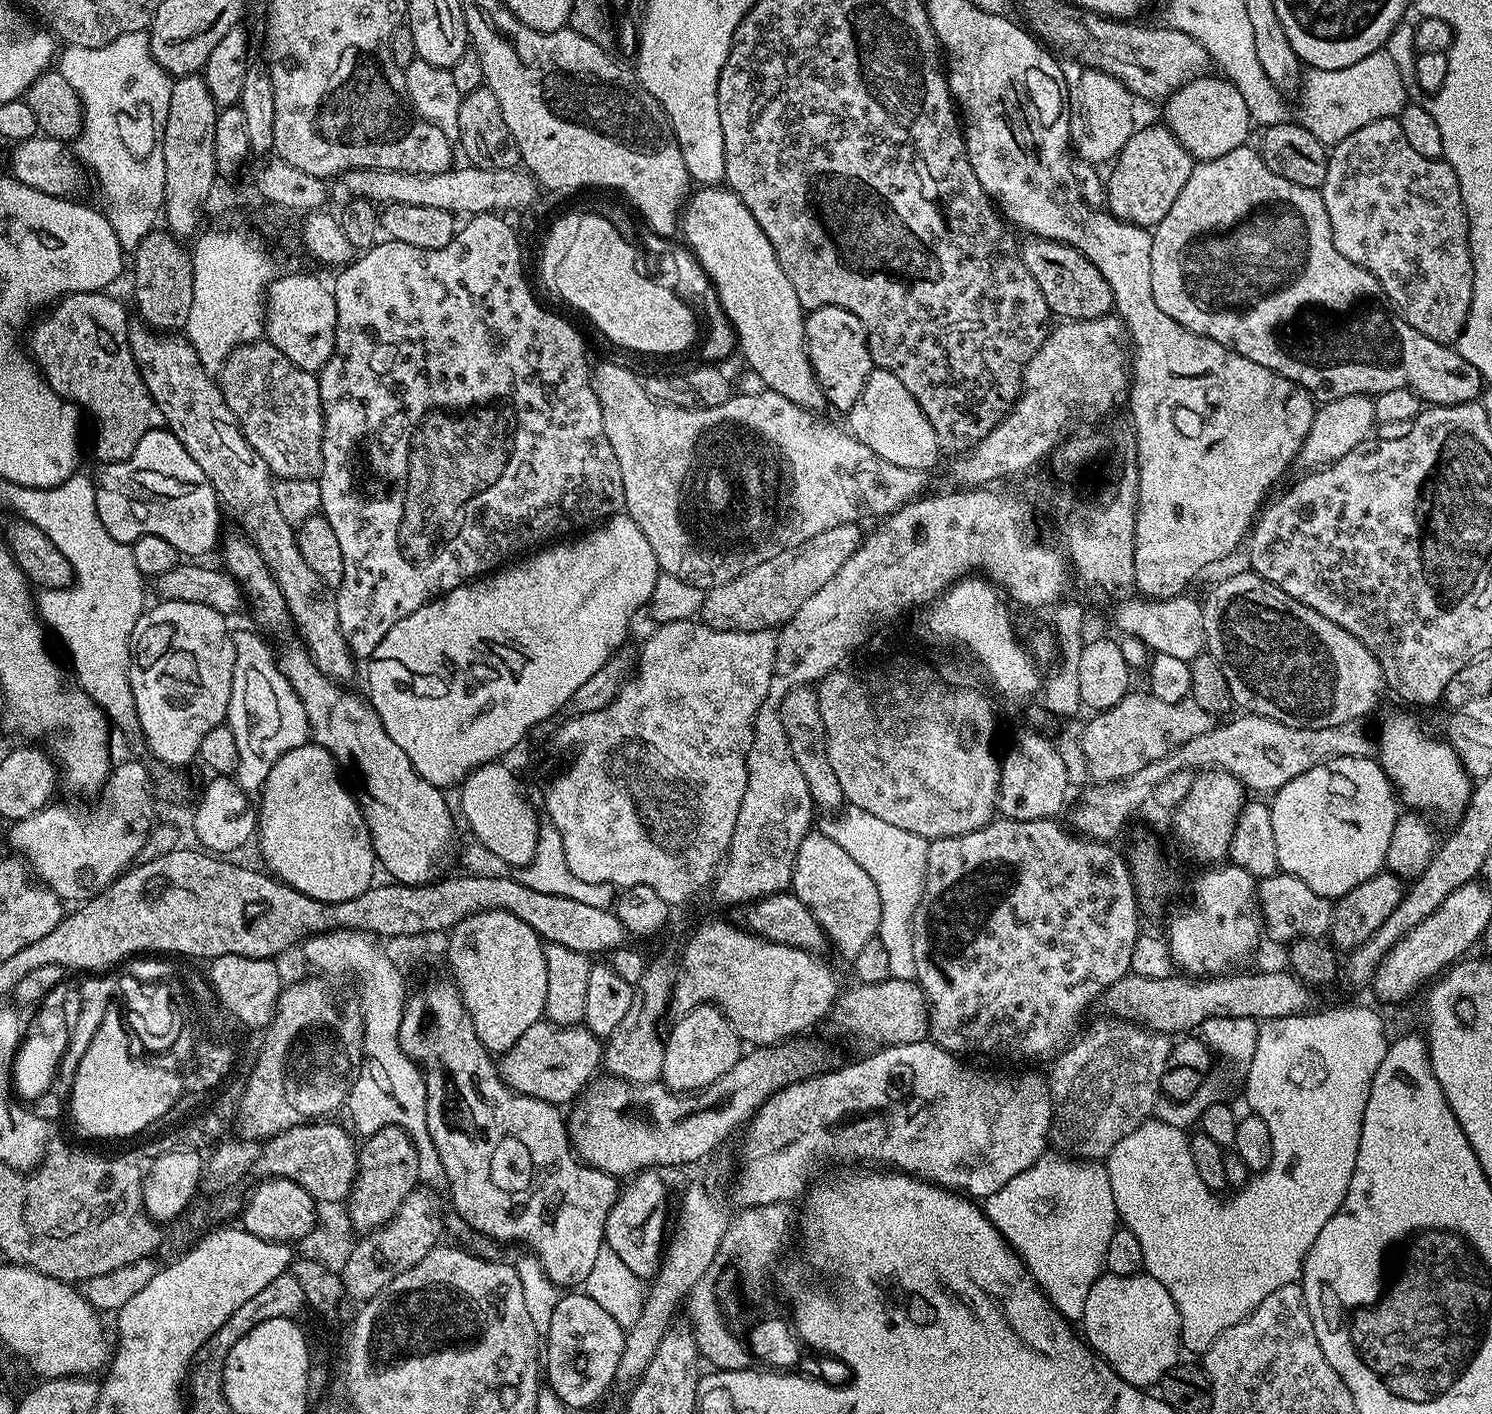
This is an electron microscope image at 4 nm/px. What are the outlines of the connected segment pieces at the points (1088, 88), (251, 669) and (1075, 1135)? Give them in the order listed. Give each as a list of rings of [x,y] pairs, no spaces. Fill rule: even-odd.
[[[1079,62],[1063,65],[1062,87],[1066,93],[1068,110],[1068,139],[1075,155],[1087,164],[1097,166],[1115,160],[1122,146],[1126,146],[1126,142],[1137,130],[1137,97],[1118,78]]]
[[[232,632],[234,674],[230,686],[230,706],[226,728],[232,731],[230,743],[238,746],[238,766],[234,779],[246,794],[261,791],[278,758],[298,746],[309,743],[306,706],[282,674],[277,657],[256,632]]]
[[[1107,1019],[1098,1021],[1096,1028],[1086,1033],[1084,1037],[1081,1035],[1054,1060],[1056,1065],[1052,1068],[1052,1076],[1050,1075],[1052,1089],[1050,1144],[1057,1153],[1069,1158],[1103,1161],[1110,1154],[1110,1150],[1118,1142],[1122,1142],[1126,1134],[1130,1134],[1130,1130],[1134,1130],[1153,1115],[1156,1101],[1162,1096],[1160,1083],[1162,1074],[1168,1068],[1173,1041],[1165,1033],[1154,1032],[1143,1024],[1131,1020]]]

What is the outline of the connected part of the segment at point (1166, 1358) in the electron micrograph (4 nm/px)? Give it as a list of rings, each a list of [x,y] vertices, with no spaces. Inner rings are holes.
[[[1101,1274],[1094,1282],[1094,1286],[1090,1286],[1090,1294],[1086,1298],[1086,1310],[1082,1321],[1083,1339],[1091,1346],[1093,1352],[1096,1352],[1109,1364],[1109,1366],[1120,1375],[1126,1382],[1130,1382],[1136,1388],[1145,1390],[1151,1389],[1153,1386],[1159,1385],[1161,1378],[1165,1376],[1172,1367],[1178,1363],[1182,1356],[1182,1345],[1180,1343],[1180,1315],[1178,1314],[1178,1306],[1174,1306],[1174,1298],[1170,1298],[1170,1290],[1166,1290],[1166,1286],[1162,1286],[1162,1282],[1158,1282],[1153,1276],[1147,1274],[1137,1274],[1135,1276],[1113,1276],[1111,1274]]]

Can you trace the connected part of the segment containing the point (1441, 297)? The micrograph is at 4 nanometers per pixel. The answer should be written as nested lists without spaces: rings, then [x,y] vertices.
[[[1387,116],[1354,130],[1331,149],[1326,182],[1319,189],[1330,218],[1332,241],[1342,254],[1366,268],[1382,286],[1391,307],[1414,330],[1439,344],[1455,345],[1466,326],[1474,290],[1474,266],[1468,241],[1468,215],[1458,178],[1448,161],[1422,158],[1406,142],[1399,119]]]

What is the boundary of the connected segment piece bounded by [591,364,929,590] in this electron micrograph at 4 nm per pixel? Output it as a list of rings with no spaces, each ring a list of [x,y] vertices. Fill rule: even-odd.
[[[600,364],[591,369],[592,389],[602,406],[602,426],[606,430],[606,438],[610,438],[610,446],[614,450],[614,458],[618,458],[618,470],[622,470],[622,490],[624,491],[623,511],[634,522],[638,522],[638,530],[644,534],[652,532],[652,528],[662,528],[662,516],[670,516],[670,512],[676,510],[676,524],[680,524],[680,532],[684,532],[684,540],[688,540],[688,548],[692,548],[692,556],[700,560],[696,564],[696,572],[688,572],[682,582],[692,583],[695,587],[717,588],[742,574],[758,562],[766,562],[782,554],[785,550],[794,550],[796,544],[800,544],[814,534],[822,534],[822,530],[830,530],[839,524],[855,524],[864,522],[867,516],[880,516],[887,518],[914,499],[923,497],[928,484],[929,473],[925,470],[914,470],[906,466],[894,466],[894,462],[886,462],[870,446],[858,442],[858,438],[851,432],[842,430],[836,424],[823,420],[820,414],[812,410],[805,410],[790,402],[777,392],[759,390],[760,392],[748,392],[745,396],[734,394],[722,406],[710,406],[709,408],[679,408],[676,404],[661,402],[653,398],[644,388],[644,380],[636,377],[628,368],[620,364]]]

